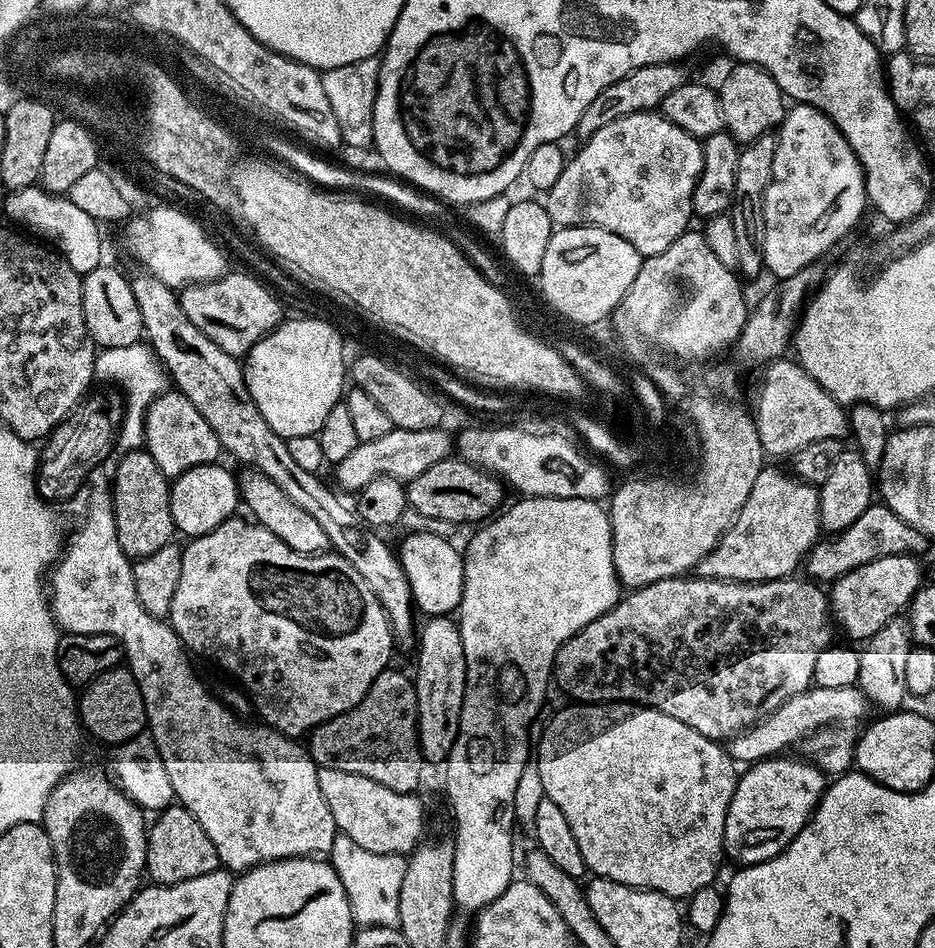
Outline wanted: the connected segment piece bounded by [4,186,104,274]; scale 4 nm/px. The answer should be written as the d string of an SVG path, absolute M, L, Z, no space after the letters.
M33 186L17 192L8 192L5 197L4 212L13 220L11 223L21 224L16 226L51 245L74 271L83 274L100 267L100 255L104 252L103 246L100 245L101 225L79 206L74 206L74 202L68 199L67 195L46 192L39 186Z

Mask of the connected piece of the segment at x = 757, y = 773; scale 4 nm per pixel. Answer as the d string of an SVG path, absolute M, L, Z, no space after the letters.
M781 754L766 760L757 760L739 773L736 789L726 810L726 830L724 831L724 851L727 859L737 860L737 865L761 864L774 858L802 830L802 826L816 809L816 804L824 796L825 773L803 758L791 760L788 754Z

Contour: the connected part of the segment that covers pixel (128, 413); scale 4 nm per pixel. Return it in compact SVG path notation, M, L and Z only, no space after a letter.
M144 342L121 348L106 348L97 355L95 375L99 379L101 376L104 380L113 380L116 383L113 385L123 393L126 407L120 426L119 447L124 450L141 447L144 443L144 412L152 405L152 399L166 388L166 373L159 358Z

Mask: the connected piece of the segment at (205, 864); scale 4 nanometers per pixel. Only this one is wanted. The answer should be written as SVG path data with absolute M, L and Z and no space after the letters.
M179 806L165 808L153 820L156 821L153 824L151 821L148 828L148 853L144 863L147 879L151 883L177 884L178 882L186 882L190 878L210 874L221 867L218 850L214 850L214 842L210 842L210 838L206 835L206 830L202 830L202 825L198 822L198 818L194 818L194 814L190 814L190 810Z

